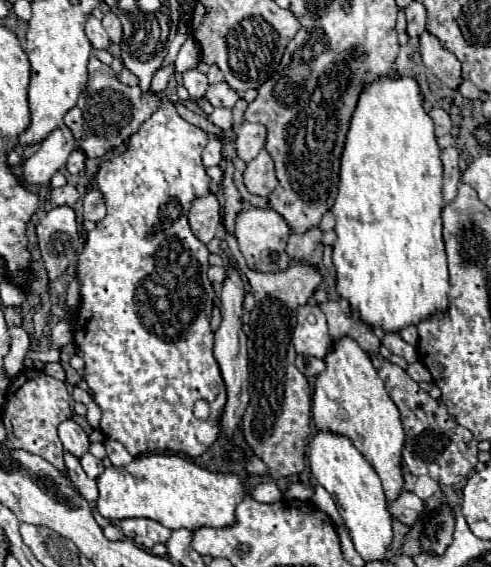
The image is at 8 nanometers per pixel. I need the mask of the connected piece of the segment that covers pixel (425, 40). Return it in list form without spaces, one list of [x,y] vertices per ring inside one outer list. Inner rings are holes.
[[[429,32],[421,34],[419,38],[419,54],[423,58],[423,64],[427,66],[429,72],[433,72],[445,86],[457,90],[463,82],[461,78],[461,66],[459,60],[447,52],[439,40],[435,36],[431,36]]]

